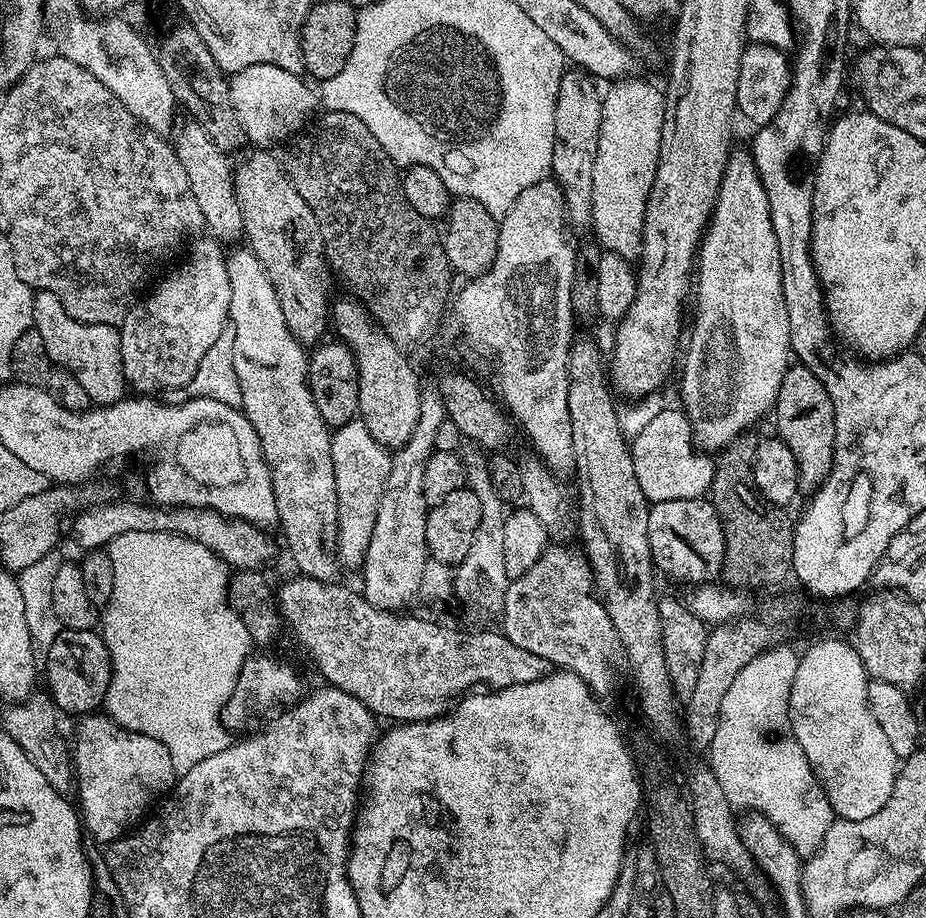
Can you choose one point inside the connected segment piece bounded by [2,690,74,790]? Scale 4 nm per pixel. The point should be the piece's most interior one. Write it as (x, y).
(34, 723)

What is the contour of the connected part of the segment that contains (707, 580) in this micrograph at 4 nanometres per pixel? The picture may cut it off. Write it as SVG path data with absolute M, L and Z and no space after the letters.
M711 499L652 504L648 510L648 537L653 565L670 579L695 586L713 583L720 576L724 565L724 531Z

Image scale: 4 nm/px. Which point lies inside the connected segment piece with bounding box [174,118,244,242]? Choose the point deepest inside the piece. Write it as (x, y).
(207, 166)

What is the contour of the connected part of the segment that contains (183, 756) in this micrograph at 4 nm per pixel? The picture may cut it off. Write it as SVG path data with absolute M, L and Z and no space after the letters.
M135 531L130 534L121 534L109 542L106 551L114 566L114 590L110 594L110 602L103 609L102 635L110 650L110 662L112 663L112 677L102 705L103 711L114 722L118 722L118 726L122 726L126 730L134 730L146 734L150 738L158 738L158 742L162 742L170 750L170 762L174 762L174 770L178 774L183 774L186 770L190 770L190 766L198 766L198 762L202 762L202 758L210 758L210 754L218 754L218 750L226 750L226 746L230 743L230 732L224 727L222 713L228 704L228 699L232 697L232 692L236 689L236 684L240 681L240 672L244 669L244 664L254 652L254 641L250 630L246 630L246 622L242 622L242 618L238 618L238 614L228 602L230 567L218 554L212 553L198 541L172 532Z

